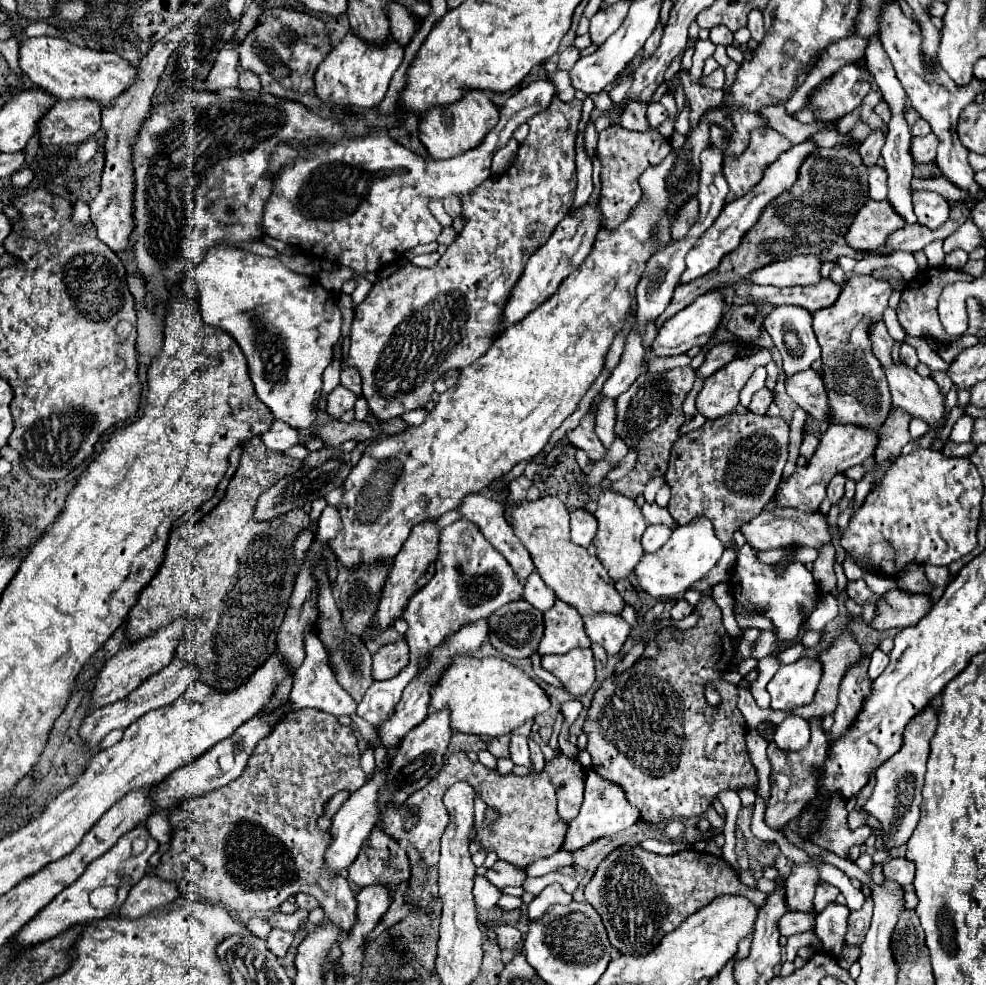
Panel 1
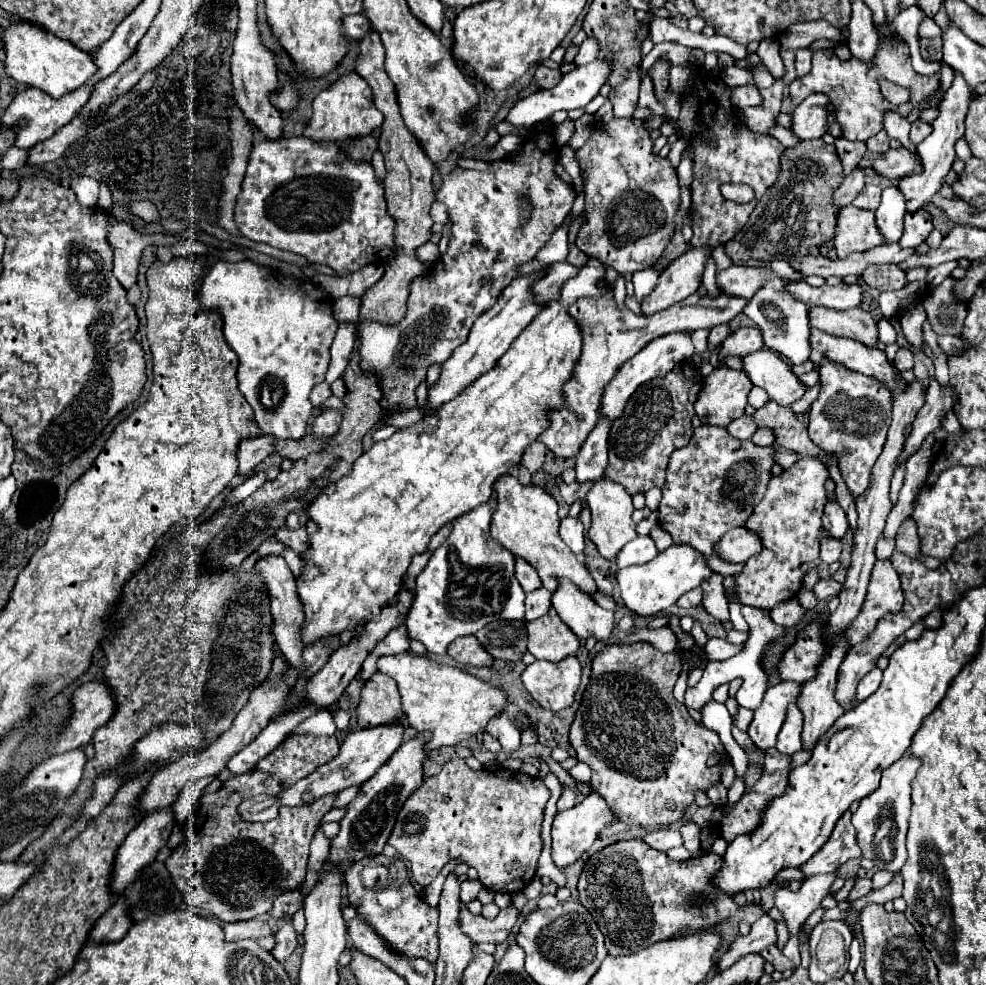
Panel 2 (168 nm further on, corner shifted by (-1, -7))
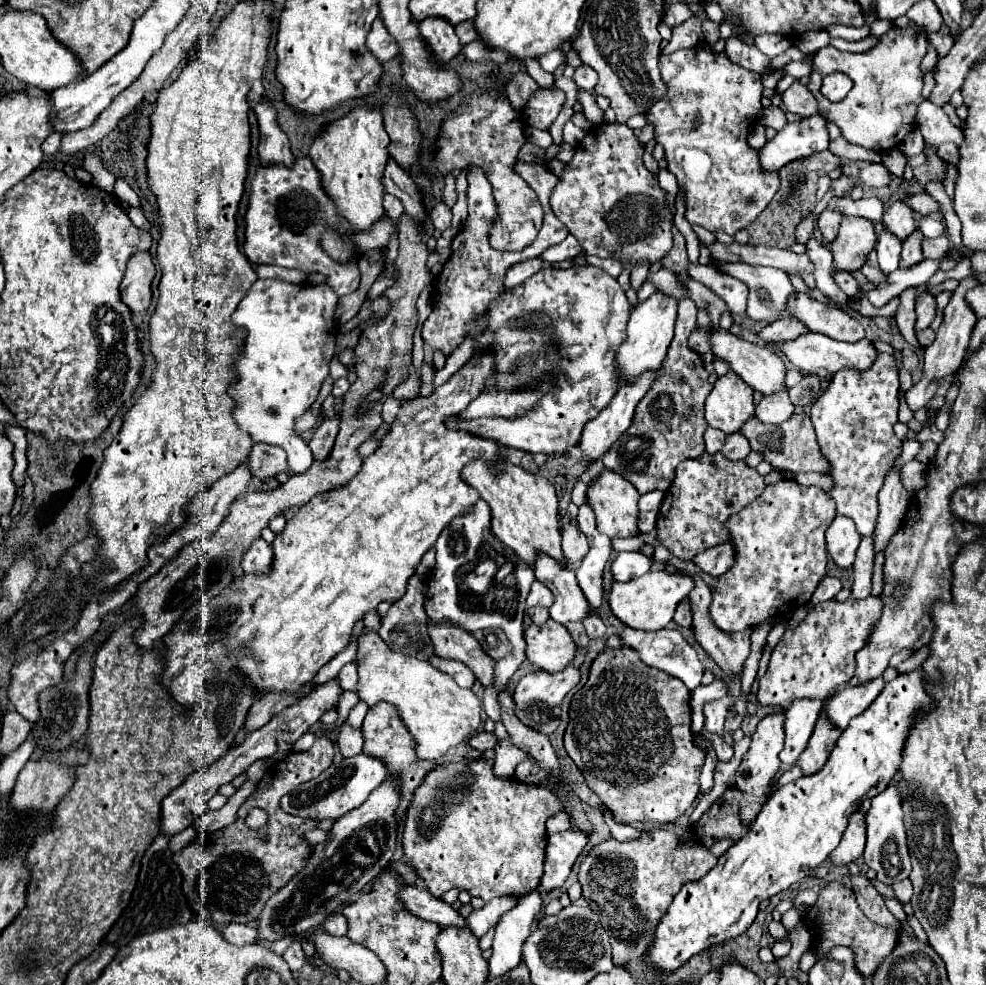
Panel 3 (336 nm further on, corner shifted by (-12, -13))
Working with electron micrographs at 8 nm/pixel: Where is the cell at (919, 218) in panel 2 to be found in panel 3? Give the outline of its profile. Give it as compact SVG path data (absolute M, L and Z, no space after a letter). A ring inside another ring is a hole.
M917 230L917 232L913 232L903 242L903 252L901 252L901 264L899 264L899 268L909 268L909 266L915 266L915 262L921 262L923 260L921 238L923 238L923 234Z

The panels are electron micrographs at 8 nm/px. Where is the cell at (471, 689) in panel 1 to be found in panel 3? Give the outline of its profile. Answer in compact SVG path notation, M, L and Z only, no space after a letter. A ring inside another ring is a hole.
M363 628L357 640L357 654L353 662L357 664L359 672L355 688L357 698L369 708L379 702L393 704L415 742L417 758L437 760L451 746L467 742L481 726L479 696L475 696L471 690L459 688L449 674L443 674L427 660L391 652L377 632Z

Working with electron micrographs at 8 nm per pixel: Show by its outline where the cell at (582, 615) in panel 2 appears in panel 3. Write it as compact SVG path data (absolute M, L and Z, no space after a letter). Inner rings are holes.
M539 552L533 564L533 572L535 580L545 584L555 596L555 602L549 610L553 620L567 624L567 622L581 622L585 616L589 616L591 608L585 602L581 588L577 586L575 570L561 566L557 564L557 560Z

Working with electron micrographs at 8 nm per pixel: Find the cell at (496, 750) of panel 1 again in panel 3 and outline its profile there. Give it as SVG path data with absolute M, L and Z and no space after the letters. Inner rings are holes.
M477 732L469 738L469 746L479 750L479 752L485 752L485 750L493 750L495 748L495 742L497 738L491 734L491 732Z

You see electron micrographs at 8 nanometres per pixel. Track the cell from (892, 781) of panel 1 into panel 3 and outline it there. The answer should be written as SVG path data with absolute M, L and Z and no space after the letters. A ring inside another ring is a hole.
M889 784L885 792L873 798L873 804L867 812L867 844L863 852L863 860L869 868L877 872L877 880L883 884L895 884L905 880L911 870L909 852L907 852L907 836L903 828L903 810L901 810L901 796L897 792L897 784Z

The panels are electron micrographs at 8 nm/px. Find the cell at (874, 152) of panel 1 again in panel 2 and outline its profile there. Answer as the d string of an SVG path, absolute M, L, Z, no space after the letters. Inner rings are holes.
M856 166L846 178L844 178L844 182L840 184L840 188L838 188L838 192L834 194L834 204L838 204L838 206L848 206L860 192L862 192L862 188L864 188L864 170L862 170L862 166Z

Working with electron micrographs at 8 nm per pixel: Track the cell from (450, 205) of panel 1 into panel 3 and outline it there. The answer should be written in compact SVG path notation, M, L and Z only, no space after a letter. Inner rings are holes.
M441 200L437 204L433 204L429 208L429 218L431 218L431 224L435 230L443 232L445 228L451 226L451 208L447 208Z

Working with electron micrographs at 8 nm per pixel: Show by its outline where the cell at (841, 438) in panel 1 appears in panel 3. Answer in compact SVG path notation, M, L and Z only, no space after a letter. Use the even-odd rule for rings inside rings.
M779 480L773 486L767 486L763 494L745 506L739 514L727 518L725 528L729 530L729 542L735 548L733 566L715 580L713 600L709 606L709 618L713 624L731 634L745 628L753 628L769 616L775 616L783 610L795 610L809 602L817 582L825 576L827 550L825 550L825 530L835 518L835 502L819 486L799 486L795 480Z

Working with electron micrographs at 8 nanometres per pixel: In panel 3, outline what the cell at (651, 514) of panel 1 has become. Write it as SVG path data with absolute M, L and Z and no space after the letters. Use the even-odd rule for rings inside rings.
M641 512L637 516L637 526L641 532L653 532L655 530L655 512Z

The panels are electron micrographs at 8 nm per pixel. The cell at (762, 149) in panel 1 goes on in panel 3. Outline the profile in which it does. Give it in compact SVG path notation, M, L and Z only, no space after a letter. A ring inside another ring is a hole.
M705 44L681 48L659 58L661 74L669 84L669 94L655 102L647 112L647 124L655 128L655 142L665 148L667 170L675 174L679 188L685 194L685 218L689 224L699 224L711 232L725 232L733 236L737 230L749 226L777 192L777 174L761 174L757 150L747 146L747 132L751 120L757 120L761 110L763 86L757 74L733 64L725 52L711 52Z

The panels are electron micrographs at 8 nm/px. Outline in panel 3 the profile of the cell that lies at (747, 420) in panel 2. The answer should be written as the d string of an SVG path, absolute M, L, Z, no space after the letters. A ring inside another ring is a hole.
M739 432L727 436L727 442L725 446L721 448L721 454L727 458L727 460L743 460L747 454L749 454L749 442L745 442L745 438L739 436Z

